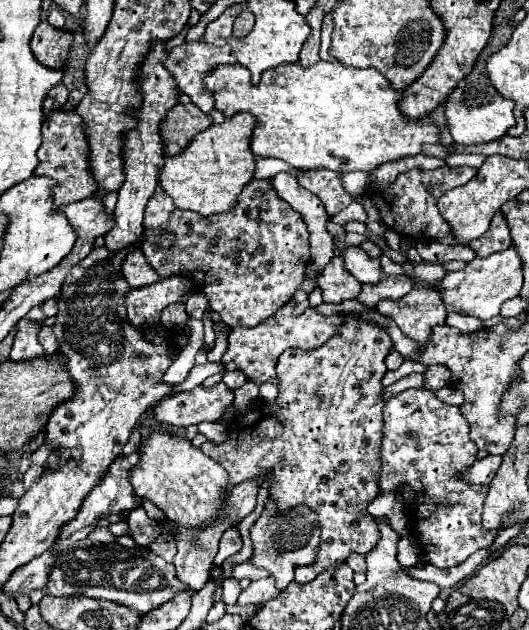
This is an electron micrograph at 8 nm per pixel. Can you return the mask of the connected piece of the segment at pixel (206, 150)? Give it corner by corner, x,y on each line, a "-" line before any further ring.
246,112
230,116
222,124
210,126
206,132
200,132
186,152
178,156
168,156
162,172
160,186
166,188
166,194
172,196
176,208
192,210
202,216
228,212
238,204
238,196
244,186
254,178
256,160
250,150
250,138
254,132
256,118

